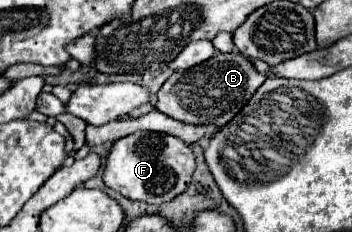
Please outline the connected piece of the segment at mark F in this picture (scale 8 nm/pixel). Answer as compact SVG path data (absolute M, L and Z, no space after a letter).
M133 133L115 141L105 161L103 181L127 199L161 205L179 197L191 185L193 171L195 155L181 139L163 133Z

